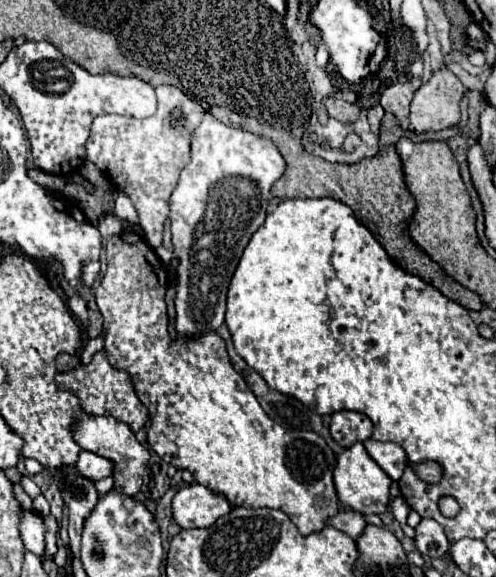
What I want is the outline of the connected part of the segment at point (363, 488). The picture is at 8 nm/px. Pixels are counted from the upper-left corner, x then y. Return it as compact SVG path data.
M356 443L338 455L338 465L334 469L334 483L340 501L344 501L362 515L382 515L390 505L392 479L378 467L378 463L374 463L374 459L366 453L362 443Z

